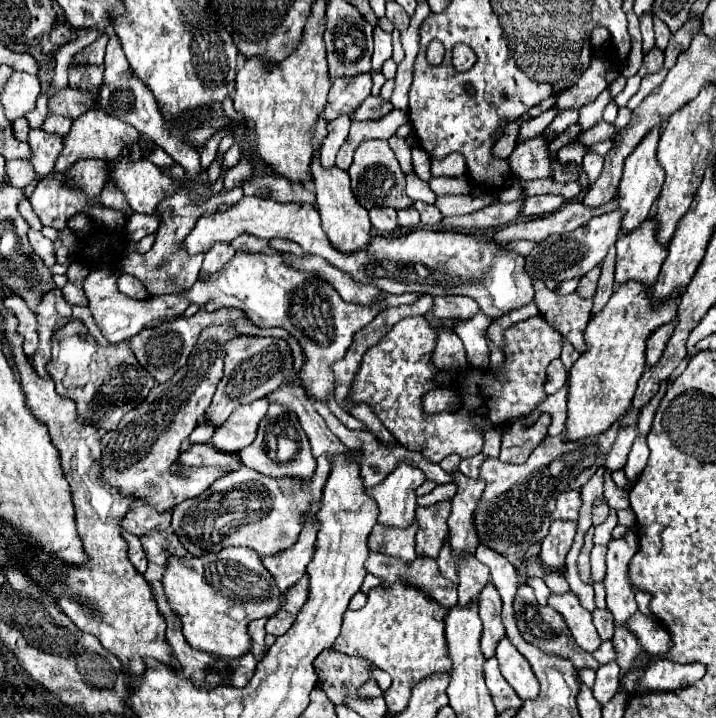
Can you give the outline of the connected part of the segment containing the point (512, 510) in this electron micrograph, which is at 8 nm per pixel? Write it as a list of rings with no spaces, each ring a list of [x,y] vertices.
[[[613,424],[605,434],[583,438],[577,442],[565,442],[561,434],[547,435],[543,442],[533,450],[528,461],[523,464],[504,464],[499,458],[487,458],[481,464],[481,478],[487,482],[487,488],[481,496],[479,508],[475,510],[475,530],[481,540],[481,544],[493,548],[495,552],[505,554],[505,558],[517,568],[523,576],[539,576],[543,578],[543,566],[539,558],[529,558],[529,562],[523,566],[523,554],[525,550],[543,540],[547,536],[547,515],[550,515],[556,506],[557,494],[563,492],[563,488],[575,488],[575,472],[585,472],[585,456],[607,456],[615,438],[617,438],[617,424]]]

